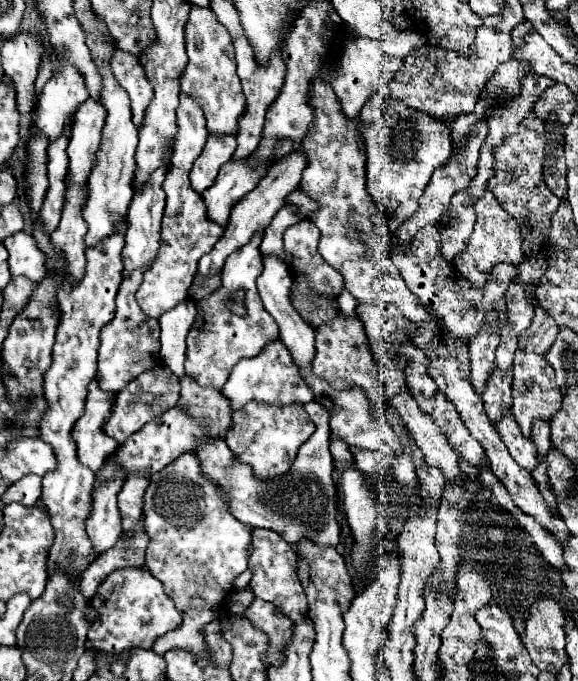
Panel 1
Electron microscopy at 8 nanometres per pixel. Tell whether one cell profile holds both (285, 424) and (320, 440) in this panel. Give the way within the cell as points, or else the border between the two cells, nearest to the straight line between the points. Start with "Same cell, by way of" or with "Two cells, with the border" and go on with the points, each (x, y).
Two cells, with the border (271, 478), (277, 478), (290, 469), (298, 455), (300, 446), (315, 432), (315, 424), (310, 420), (303, 405)

